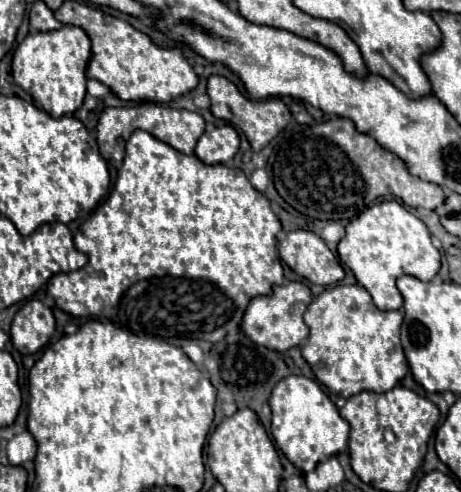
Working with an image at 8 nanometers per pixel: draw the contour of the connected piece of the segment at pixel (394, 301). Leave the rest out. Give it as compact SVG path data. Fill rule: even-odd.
M395 200L377 202L351 220L345 230L347 232L337 246L339 258L351 268L357 282L371 294L379 310L399 310L403 306L403 296L395 288L395 280L399 276L411 274L429 282L441 266L441 254L431 244L427 226Z

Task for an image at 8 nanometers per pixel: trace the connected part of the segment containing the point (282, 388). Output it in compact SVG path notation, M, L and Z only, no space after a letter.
M287 376L271 392L269 398L273 420L271 434L281 452L301 472L311 472L321 460L347 450L349 424L339 416L337 406L327 398L321 386L305 376Z

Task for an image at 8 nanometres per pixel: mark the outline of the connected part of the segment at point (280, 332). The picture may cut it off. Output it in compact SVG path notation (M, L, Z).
M289 282L275 288L271 296L255 296L243 316L241 330L247 338L251 338L255 344L261 344L265 348L283 352L289 350L309 336L309 328L303 322L303 312L307 310L311 302L311 292L303 282Z

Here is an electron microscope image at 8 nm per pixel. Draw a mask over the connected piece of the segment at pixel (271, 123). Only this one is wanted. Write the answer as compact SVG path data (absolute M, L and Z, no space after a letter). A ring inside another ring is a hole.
M211 76L209 78L209 82L207 82L207 96L211 100L211 114L215 118L223 118L229 124L233 124L235 128L243 130L243 134L247 136L247 140L253 146L253 150L265 148L291 120L289 108L279 98L251 100L245 94L241 94L239 88L233 82L229 82L223 76Z

